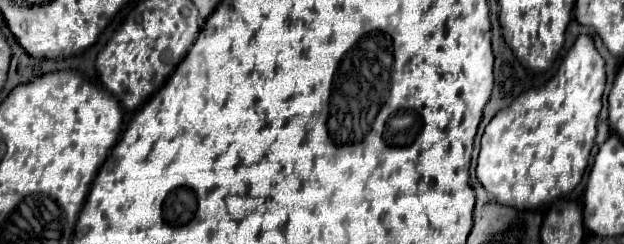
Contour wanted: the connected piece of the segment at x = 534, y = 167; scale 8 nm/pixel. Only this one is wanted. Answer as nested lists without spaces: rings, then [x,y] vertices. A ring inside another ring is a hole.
[[[580,35],[568,51],[566,59],[562,61],[558,73],[546,85],[530,89],[530,93],[524,93],[522,97],[514,99],[510,107],[502,109],[502,113],[494,117],[494,121],[486,127],[482,137],[476,177],[496,203],[530,211],[574,191],[574,187],[582,181],[582,175],[588,167],[590,151],[594,147],[604,85],[604,59],[596,51],[592,39],[588,35]]]

